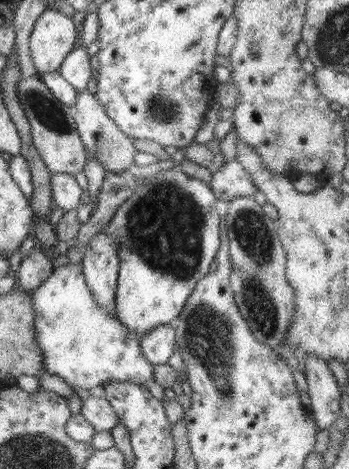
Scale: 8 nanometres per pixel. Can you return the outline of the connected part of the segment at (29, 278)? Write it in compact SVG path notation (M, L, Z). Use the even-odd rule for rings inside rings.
M39 247L23 255L19 270L16 272L20 290L30 292L37 288L44 280L47 280L54 267L51 259L45 256L44 250Z

